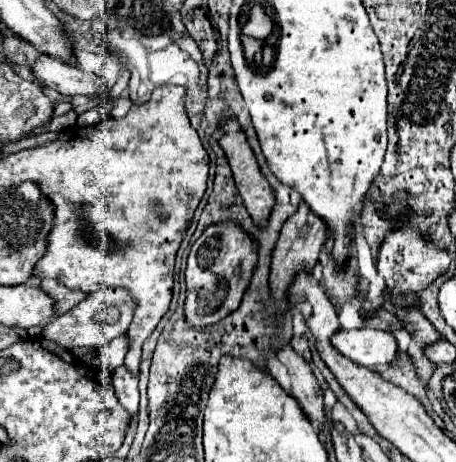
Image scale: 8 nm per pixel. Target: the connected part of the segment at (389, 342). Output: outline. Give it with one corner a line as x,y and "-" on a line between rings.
374,328
340,330
332,336
332,344
338,352
366,368
388,366
398,356
394,334

